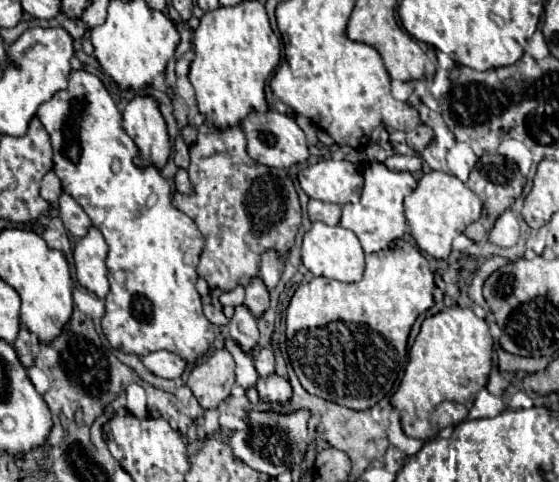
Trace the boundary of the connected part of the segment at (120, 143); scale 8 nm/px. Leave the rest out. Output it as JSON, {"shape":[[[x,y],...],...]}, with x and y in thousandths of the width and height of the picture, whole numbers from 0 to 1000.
{"shape":[[[129,145],[122,187],[107,187],[93,207],[79,212],[64,237],[82,266],[97,311],[97,361],[111,378],[111,394],[125,402],[157,444],[190,506],[190,556],[197,606],[190,614],[190,651],[182,656],[182,689],[200,722],[261,739],[279,726],[304,726],[333,751],[358,747],[383,710],[383,680],[361,651],[361,627],[347,598],[354,573],[354,531],[365,494],[343,452],[308,427],[301,373],[275,340],[247,344],[240,332],[250,320],[240,290],[218,266],[218,237],[204,216],[182,166],[154,145]]]}

